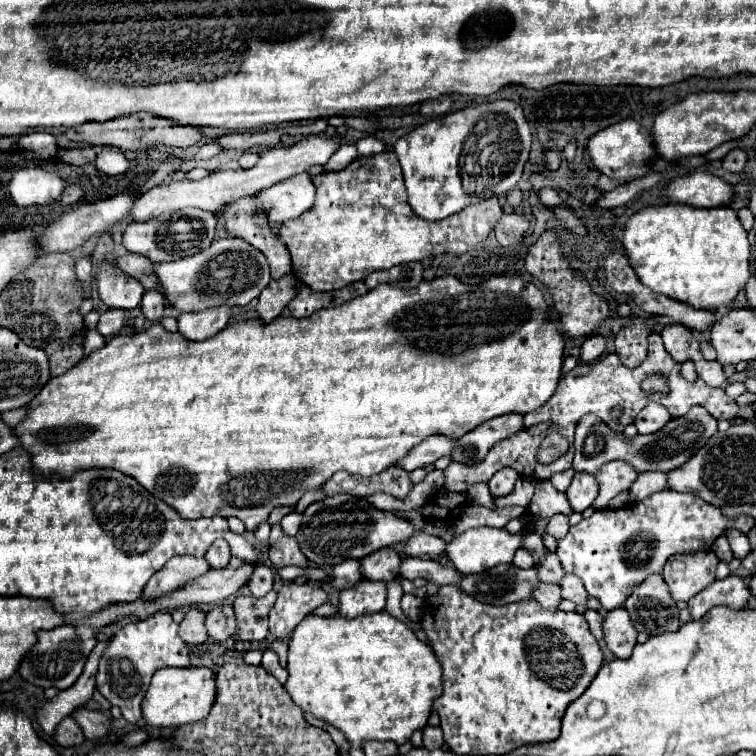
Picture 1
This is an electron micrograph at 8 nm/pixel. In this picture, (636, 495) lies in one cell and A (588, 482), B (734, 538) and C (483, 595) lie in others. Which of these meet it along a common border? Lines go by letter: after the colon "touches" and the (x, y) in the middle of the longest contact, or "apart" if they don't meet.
A: apart
B: apart
C: apart

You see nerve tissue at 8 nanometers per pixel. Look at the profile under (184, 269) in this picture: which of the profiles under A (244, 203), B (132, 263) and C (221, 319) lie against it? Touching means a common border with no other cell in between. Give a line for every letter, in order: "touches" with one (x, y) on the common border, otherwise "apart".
A: touches (259, 251)
B: touches (157, 277)
C: touches (207, 308)

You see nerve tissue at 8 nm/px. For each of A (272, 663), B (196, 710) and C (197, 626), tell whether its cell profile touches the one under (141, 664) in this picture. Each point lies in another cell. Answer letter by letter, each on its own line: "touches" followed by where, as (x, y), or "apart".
A: apart
B: touches (150, 681)
C: touches (180, 636)

